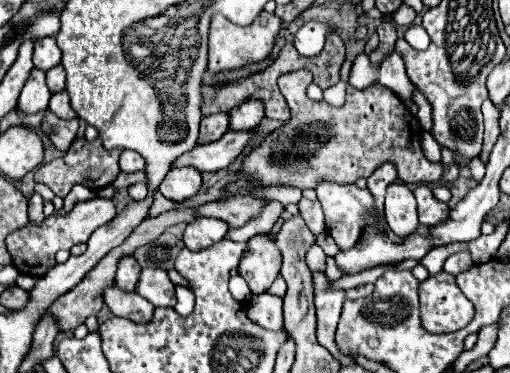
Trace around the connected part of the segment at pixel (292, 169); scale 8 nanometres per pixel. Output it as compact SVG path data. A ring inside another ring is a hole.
M296 70L280 76L280 92L290 106L290 120L282 128L270 132L242 160L242 178L224 186L224 196L244 196L266 186L294 186L300 190L316 188L320 182L352 184L358 178L368 178L374 168L384 162L394 162L398 178L404 184L430 184L442 178L444 166L430 162L422 150L422 126L404 102L382 84L372 84L364 90L348 86L344 106L336 108L328 102L310 100L306 88L313 82L308 70Z

